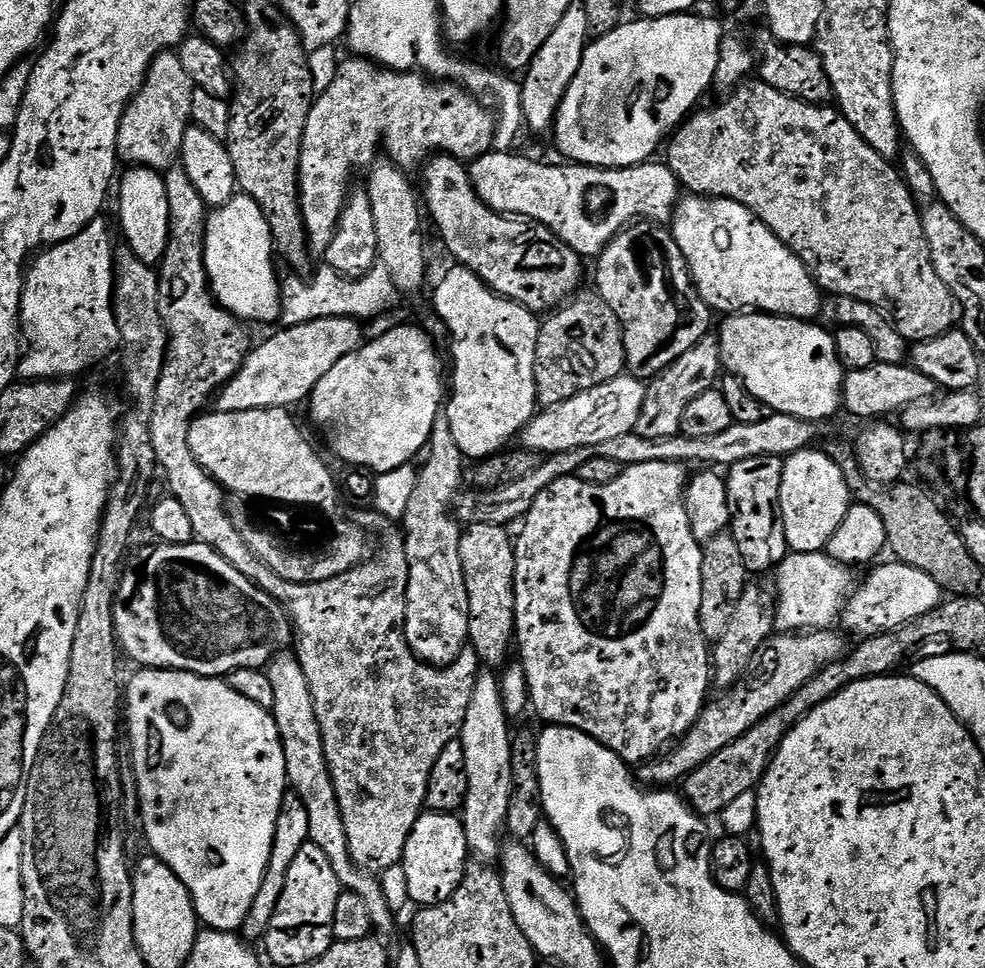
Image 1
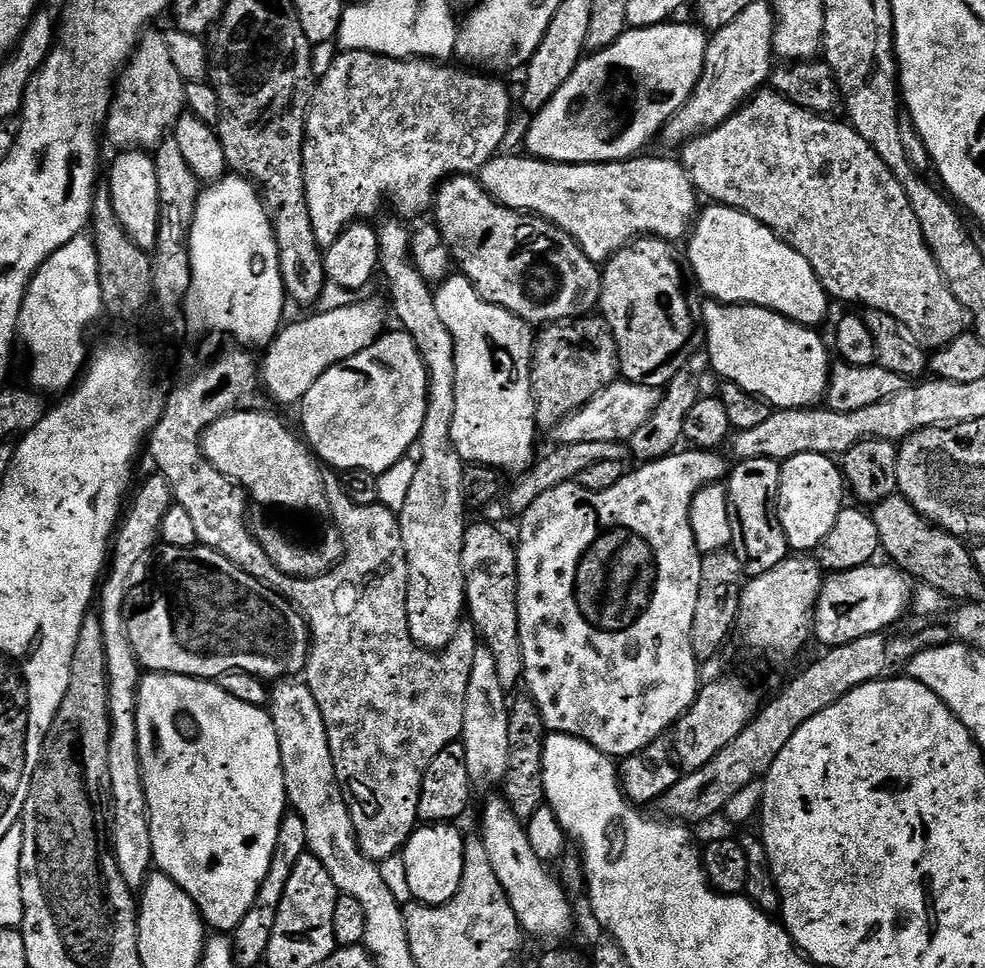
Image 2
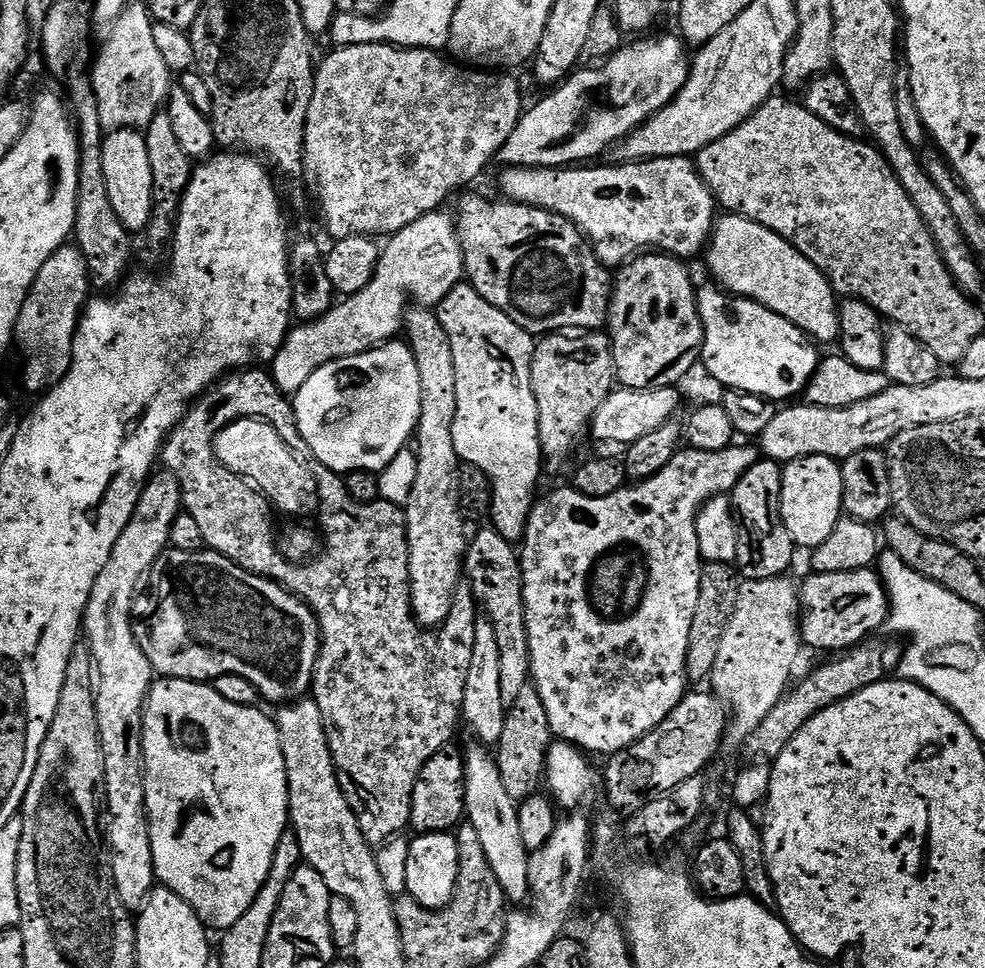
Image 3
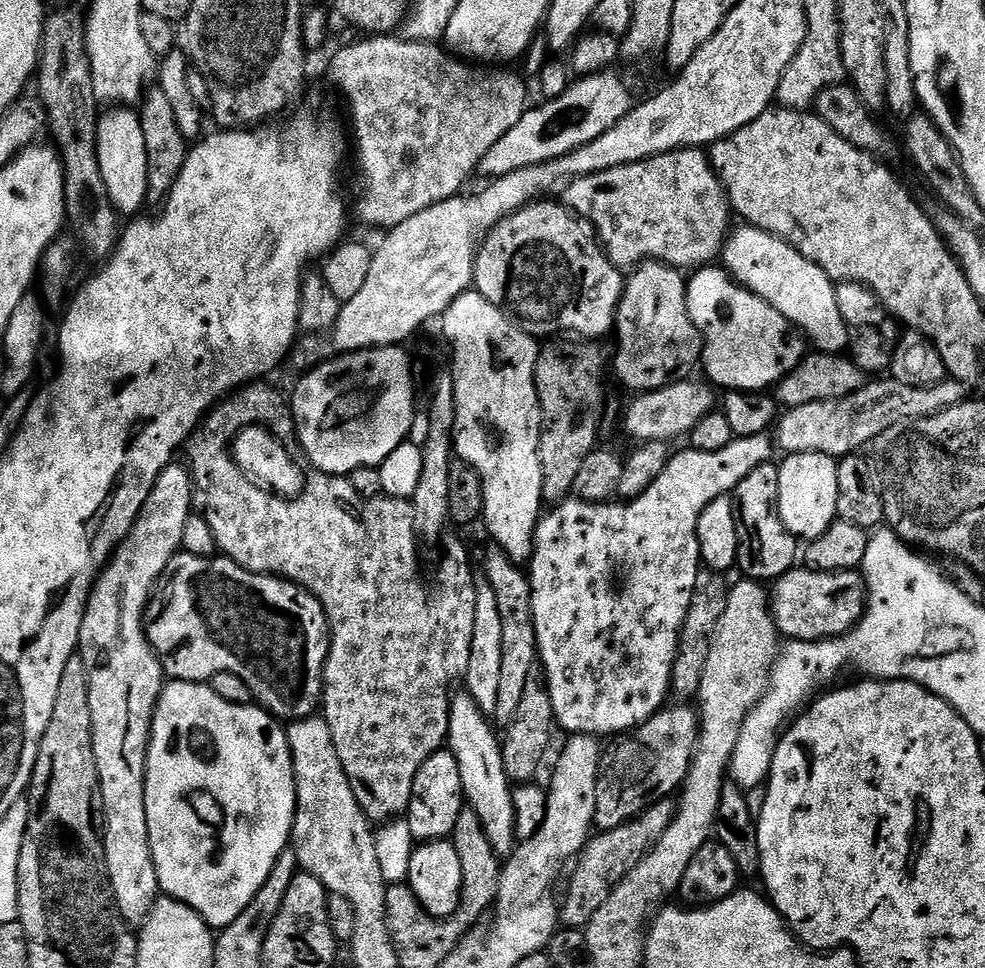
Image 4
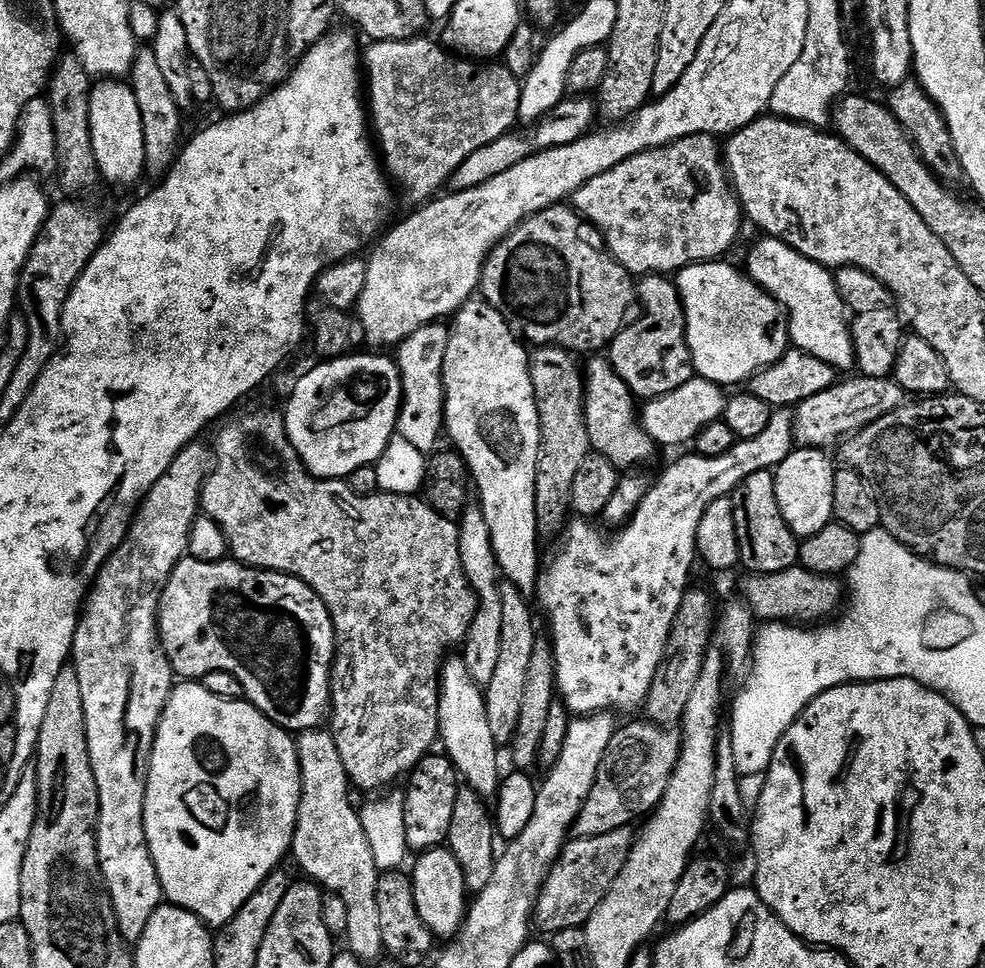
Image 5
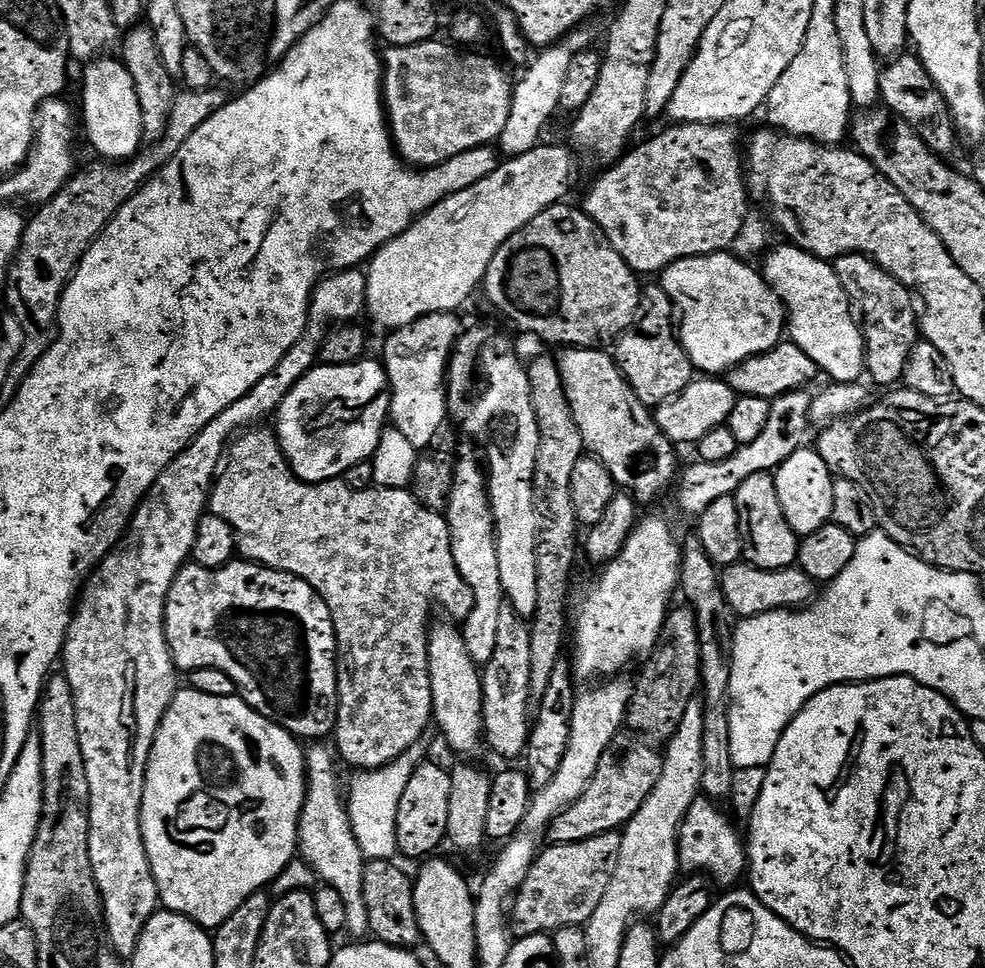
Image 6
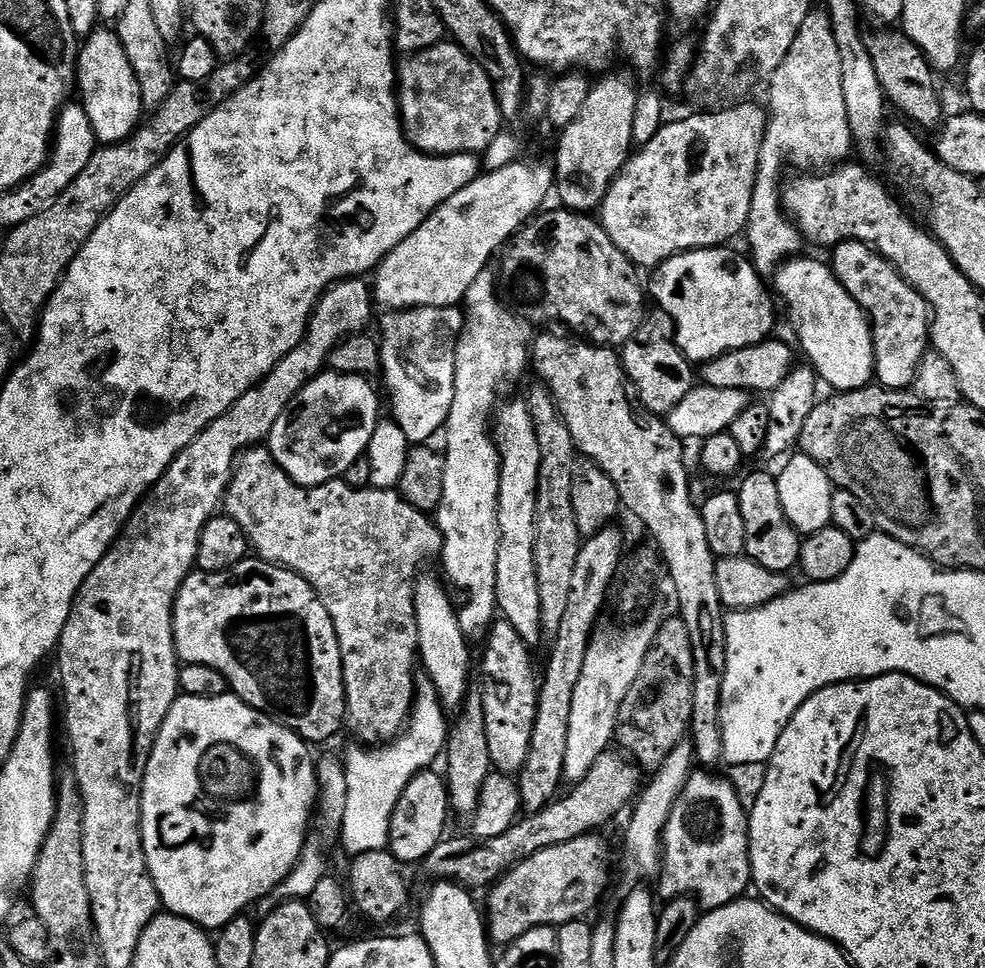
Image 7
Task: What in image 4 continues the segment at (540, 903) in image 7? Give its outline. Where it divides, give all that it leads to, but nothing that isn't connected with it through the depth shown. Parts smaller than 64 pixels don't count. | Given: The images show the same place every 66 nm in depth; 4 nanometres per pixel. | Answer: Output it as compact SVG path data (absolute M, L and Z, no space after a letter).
M675 799L657 800L641 816L636 816L609 832L597 831L589 839L580 851L578 863L571 869L566 880L566 887L562 892L560 922L563 927L583 929L590 922L590 918L594 918L594 914L598 914L602 902L606 902L606 898L610 898L616 883L627 872L634 870L634 866L638 866L638 862L642 862L644 855L658 842L658 838L662 838L662 834L666 834L670 822L676 816L677 807Z

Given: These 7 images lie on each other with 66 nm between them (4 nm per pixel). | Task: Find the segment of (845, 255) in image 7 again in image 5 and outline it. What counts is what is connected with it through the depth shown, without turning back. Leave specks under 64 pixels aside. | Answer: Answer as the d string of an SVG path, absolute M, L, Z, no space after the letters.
M837 268L834 275L850 317L852 345L856 348L855 367L859 375L870 378L891 377L900 353L900 345L906 339L906 324L897 301L885 284L878 282L878 278L861 268Z

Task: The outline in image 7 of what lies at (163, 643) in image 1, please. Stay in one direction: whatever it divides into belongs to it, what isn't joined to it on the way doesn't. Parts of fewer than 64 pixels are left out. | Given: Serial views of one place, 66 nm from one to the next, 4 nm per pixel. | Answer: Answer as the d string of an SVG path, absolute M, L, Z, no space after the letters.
M245 558L227 572L202 572L194 570L182 582L176 595L176 604L172 608L172 637L176 643L176 655L184 664L201 664L214 666L228 679L228 687L241 700L245 700L254 710L265 712L280 724L285 724L292 732L296 732L305 742L312 740L328 740L336 736L346 724L348 707L346 706L346 690L344 689L344 671L338 646L338 634L334 630L334 622L326 610L326 606L318 598L318 594L296 572L281 568L279 564L269 564L259 558Z

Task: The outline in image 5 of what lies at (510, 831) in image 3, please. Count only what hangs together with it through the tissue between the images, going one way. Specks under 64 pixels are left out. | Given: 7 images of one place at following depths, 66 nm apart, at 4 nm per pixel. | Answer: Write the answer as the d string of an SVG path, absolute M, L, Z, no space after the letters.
M452 655L445 659L440 669L438 740L441 745L444 743L443 751L456 767L459 779L473 792L485 798L492 798L499 793L502 771L500 772L500 756L496 753L498 745L494 733L490 731L490 722L486 718L484 688L476 684L470 676L466 662L459 655Z

